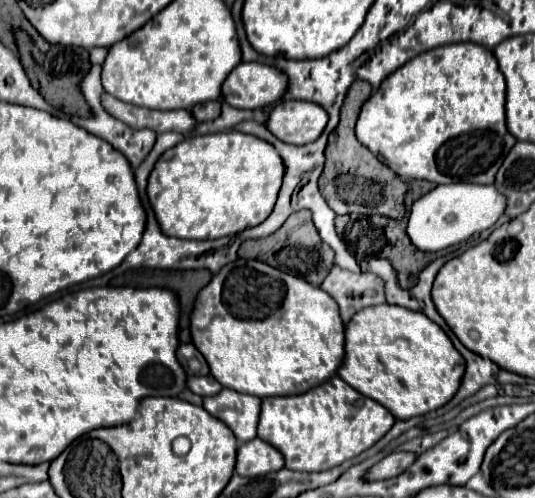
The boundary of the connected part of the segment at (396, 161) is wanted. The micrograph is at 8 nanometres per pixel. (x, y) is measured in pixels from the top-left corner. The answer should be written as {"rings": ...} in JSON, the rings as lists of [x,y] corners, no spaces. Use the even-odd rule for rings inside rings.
{"rings":[[[452,43],[452,45],[442,45],[430,51],[420,53],[418,57],[414,57],[412,61],[408,61],[408,65],[402,65],[400,69],[396,69],[396,73],[392,73],[392,77],[388,77],[388,81],[384,81],[384,85],[380,85],[380,89],[368,99],[368,103],[362,107],[358,123],[356,123],[356,137],[362,145],[366,145],[384,165],[388,165],[392,171],[396,171],[400,177],[408,179],[424,179],[424,181],[432,181],[432,183],[494,183],[496,179],[496,171],[500,169],[504,157],[508,155],[508,151],[514,147],[516,139],[510,135],[508,127],[506,127],[506,83],[504,83],[504,75],[498,69],[496,57],[492,55],[492,51],[476,45],[476,43]]]}

